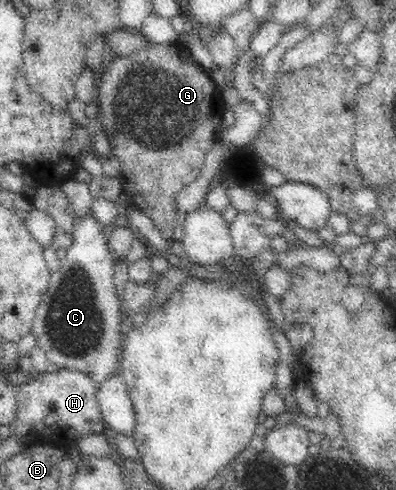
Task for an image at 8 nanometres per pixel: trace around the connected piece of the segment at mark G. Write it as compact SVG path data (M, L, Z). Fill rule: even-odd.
M150 43L150 45L144 50L130 54L129 56L114 56L106 67L100 70L99 77L96 82L95 102L99 107L99 122L109 137L112 154L114 159L120 160L122 165L119 179L122 184L122 190L126 198L131 202L133 206L141 209L156 226L156 229L160 231L160 234L169 242L173 240L174 229L176 228L176 218L179 215L177 208L177 202L175 201L177 195L187 186L191 184L201 172L201 168L204 166L205 154L211 150L212 146L219 140L220 132L223 130L222 118L224 112L227 109L222 97L222 91L217 88L216 82L208 74L208 71L203 69L193 58L190 51L186 49L177 49L174 44L171 45L158 45Z

